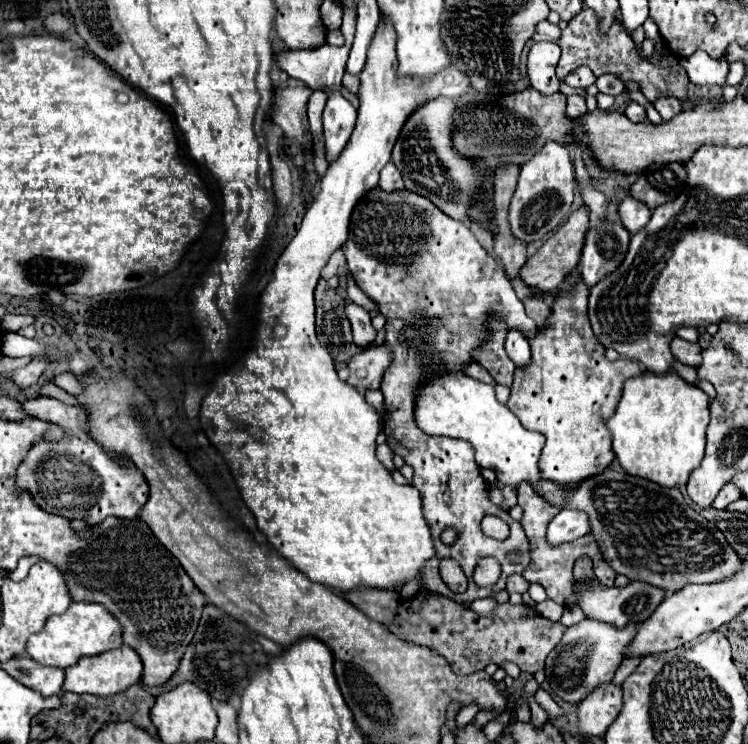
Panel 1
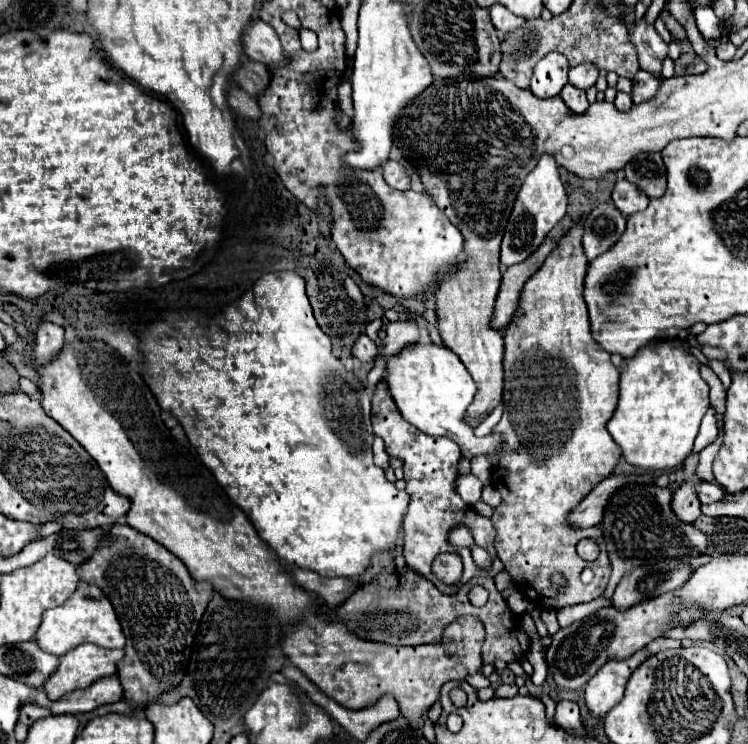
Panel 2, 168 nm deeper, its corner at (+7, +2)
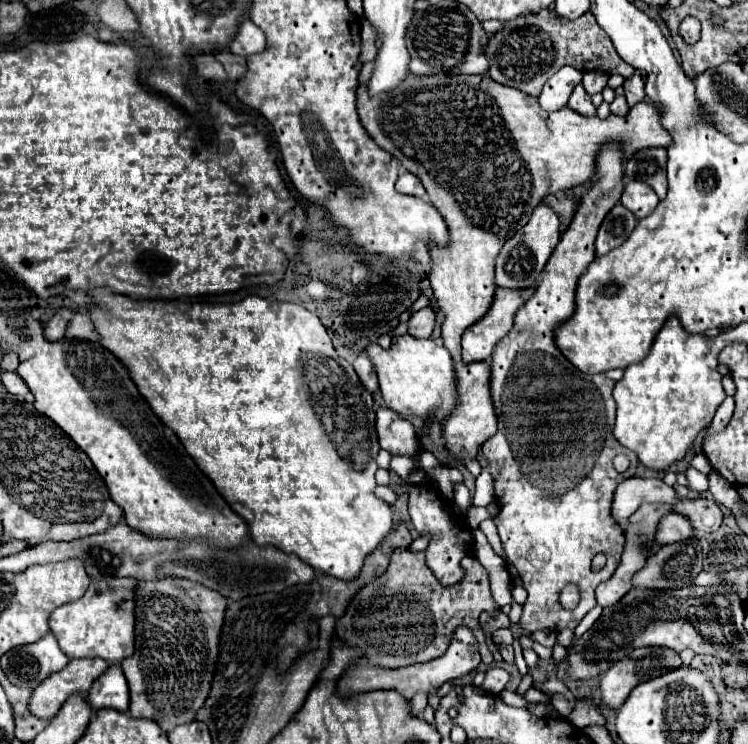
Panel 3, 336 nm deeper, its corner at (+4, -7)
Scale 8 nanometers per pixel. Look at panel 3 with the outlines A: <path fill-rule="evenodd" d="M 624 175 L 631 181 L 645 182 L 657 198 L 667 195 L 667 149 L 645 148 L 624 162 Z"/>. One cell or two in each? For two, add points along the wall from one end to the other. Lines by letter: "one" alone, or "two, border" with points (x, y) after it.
A: one

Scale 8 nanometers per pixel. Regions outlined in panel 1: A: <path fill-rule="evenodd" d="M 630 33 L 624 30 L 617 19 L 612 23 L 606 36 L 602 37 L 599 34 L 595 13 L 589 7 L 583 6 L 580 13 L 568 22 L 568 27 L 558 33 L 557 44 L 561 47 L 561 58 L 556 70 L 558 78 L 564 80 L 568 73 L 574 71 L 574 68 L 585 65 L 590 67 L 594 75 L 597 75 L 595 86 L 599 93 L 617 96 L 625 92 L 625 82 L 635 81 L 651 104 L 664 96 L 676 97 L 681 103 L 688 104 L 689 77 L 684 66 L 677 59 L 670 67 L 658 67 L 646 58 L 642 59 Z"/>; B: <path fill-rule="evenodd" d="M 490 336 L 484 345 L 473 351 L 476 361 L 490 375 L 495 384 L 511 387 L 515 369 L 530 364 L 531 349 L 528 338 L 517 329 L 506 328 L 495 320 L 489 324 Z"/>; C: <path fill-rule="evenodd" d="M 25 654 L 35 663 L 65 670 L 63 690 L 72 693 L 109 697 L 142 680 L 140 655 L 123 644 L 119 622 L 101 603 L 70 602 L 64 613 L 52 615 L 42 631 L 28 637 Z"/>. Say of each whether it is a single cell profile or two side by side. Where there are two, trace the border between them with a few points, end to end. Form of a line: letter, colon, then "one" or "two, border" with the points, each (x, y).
A: two, border (597, 76), (599, 74), (612, 73), (624, 82)
B: two, border (509, 330), (504, 338), (504, 351), (517, 367)
C: two, border (123, 644), (93, 656), (80, 658), (65, 670)

